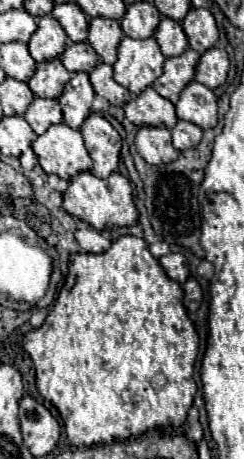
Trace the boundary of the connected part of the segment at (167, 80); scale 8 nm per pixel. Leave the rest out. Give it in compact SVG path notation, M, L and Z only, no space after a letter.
M187 49L181 57L169 57L163 67L163 75L153 83L153 89L175 103L179 99L179 93L183 87L195 77L195 67L199 63L199 53L193 49Z

